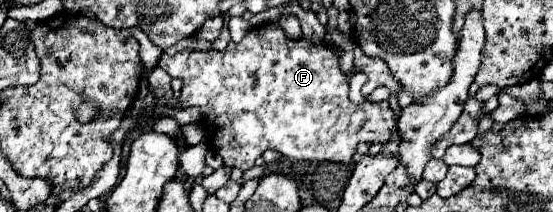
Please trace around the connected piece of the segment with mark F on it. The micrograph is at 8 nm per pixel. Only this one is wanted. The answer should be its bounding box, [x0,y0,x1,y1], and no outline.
[158,22,398,170]

